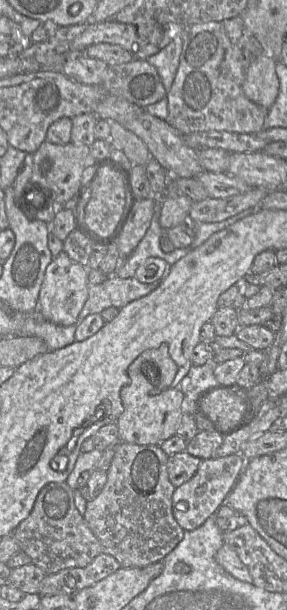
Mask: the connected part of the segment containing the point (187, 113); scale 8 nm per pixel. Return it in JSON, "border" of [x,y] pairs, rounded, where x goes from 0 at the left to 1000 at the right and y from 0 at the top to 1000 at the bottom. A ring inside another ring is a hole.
{"border":[[[822,26],[805,31],[774,34],[732,34],[700,39],[655,41],[631,52],[638,64],[638,79],[627,90],[627,102],[599,143],[582,149],[578,162],[585,167],[585,190],[578,200],[610,210],[631,221],[652,221],[679,216],[718,215],[791,215],[822,218],[899,218],[920,211],[920,200],[934,185],[923,179],[875,164],[868,164],[847,151],[843,139],[854,130],[857,116],[882,98],[920,87],[909,70],[892,64],[885,56],[857,44],[843,28]]]}

